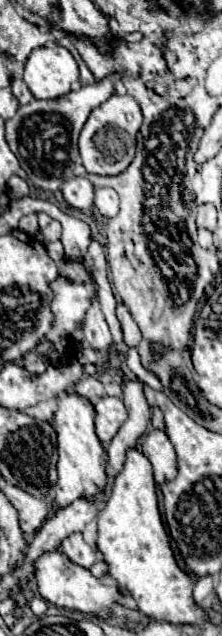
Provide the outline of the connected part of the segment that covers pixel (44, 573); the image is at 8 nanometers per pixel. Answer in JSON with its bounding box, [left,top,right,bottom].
[34,551,122,617]

